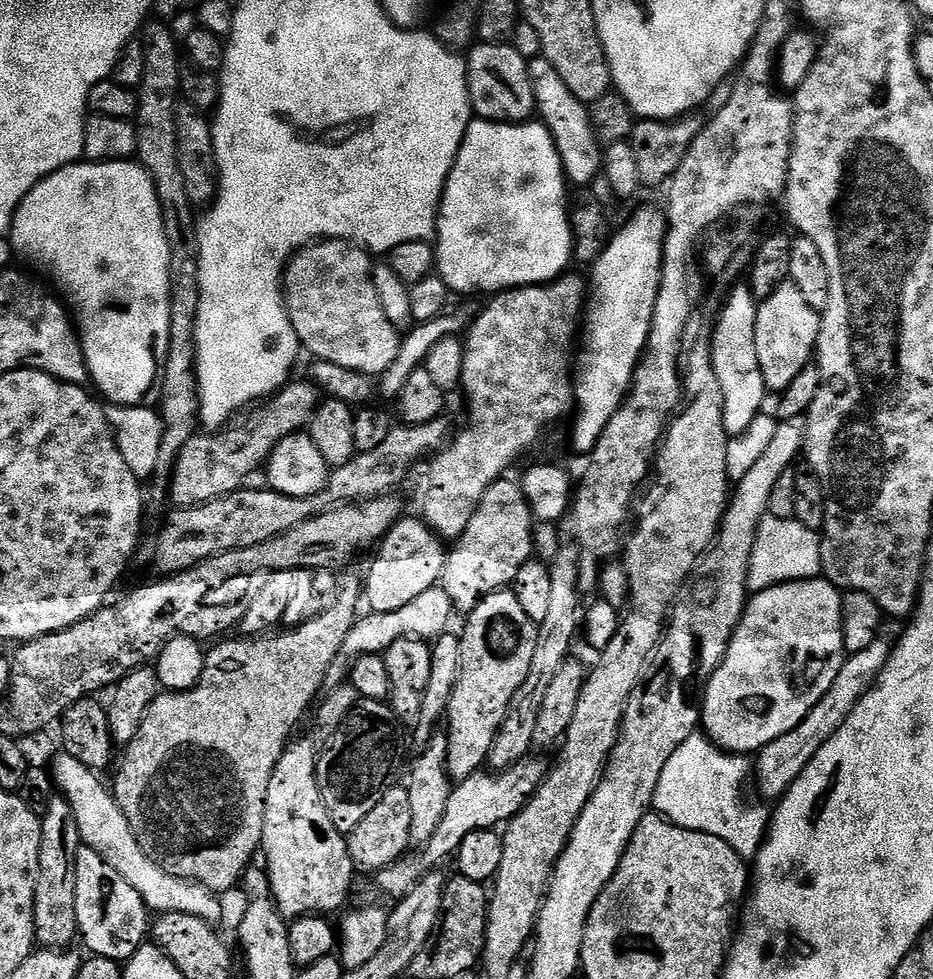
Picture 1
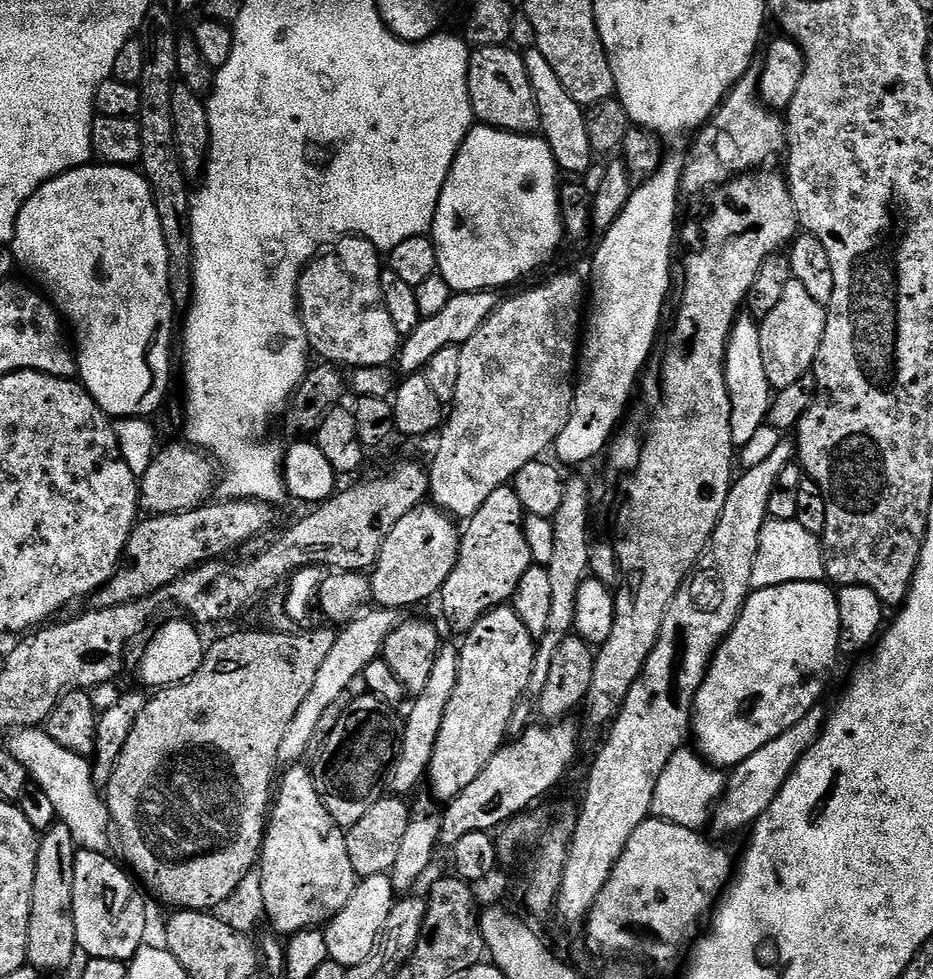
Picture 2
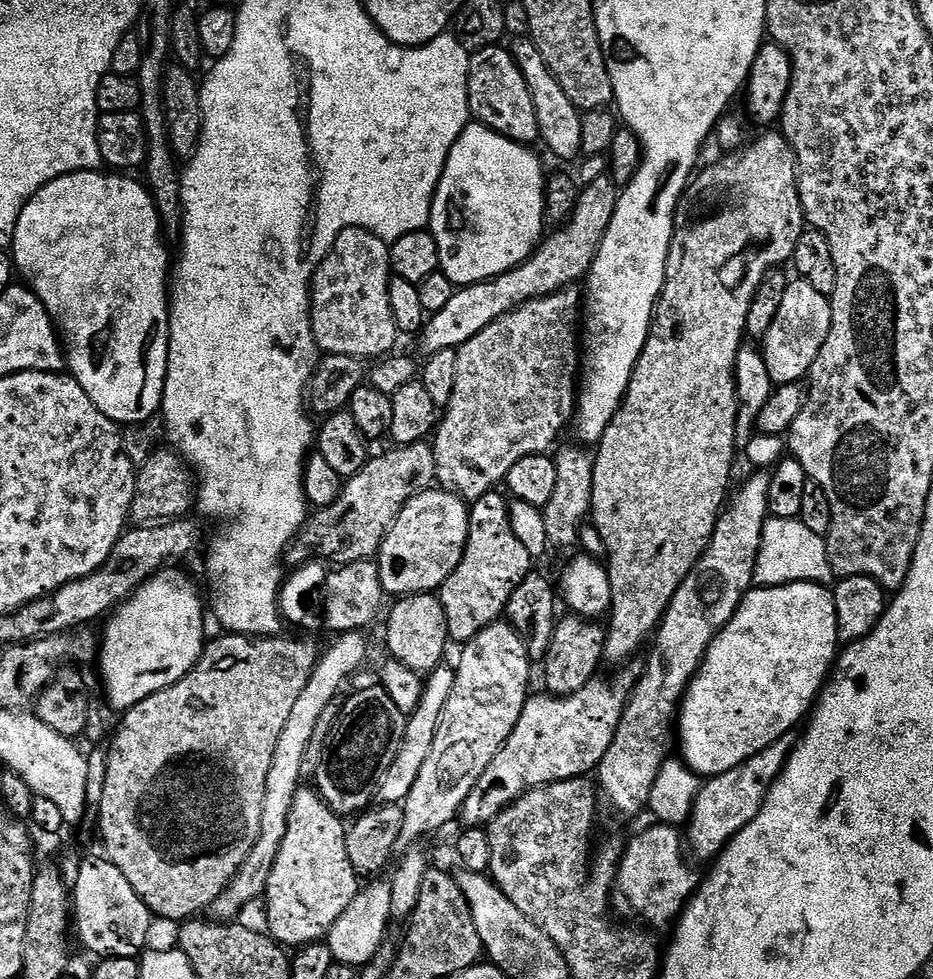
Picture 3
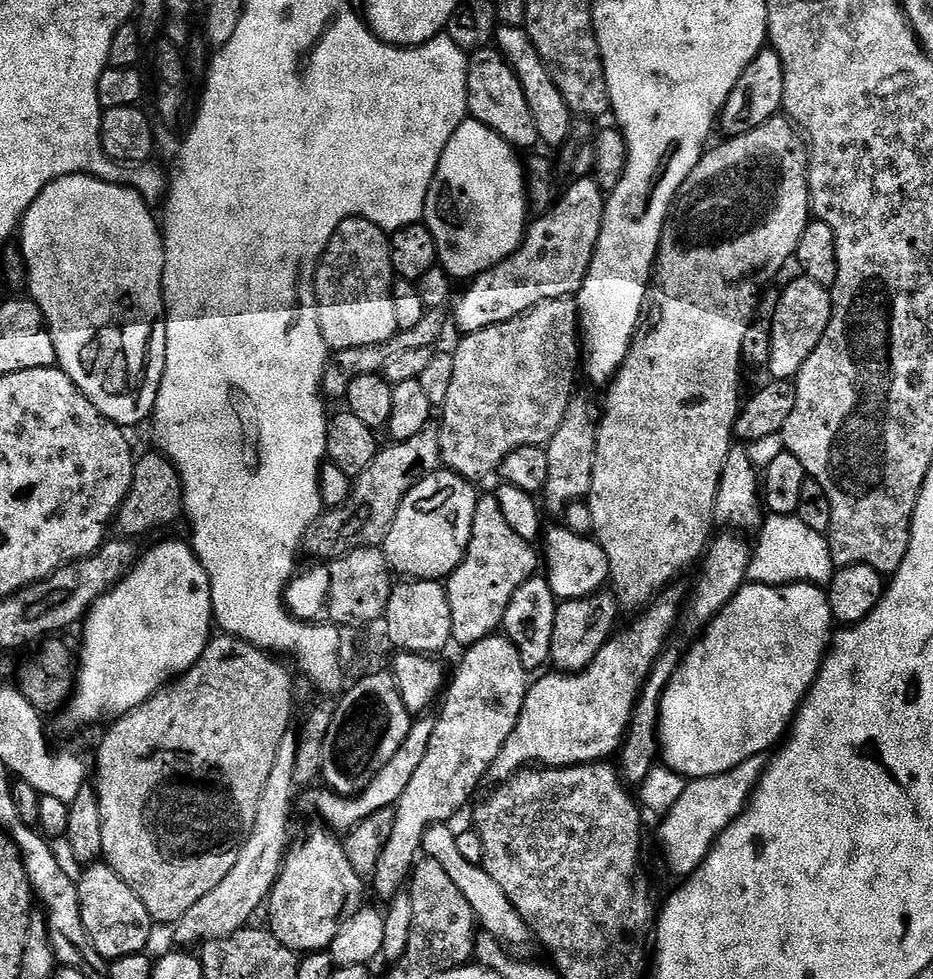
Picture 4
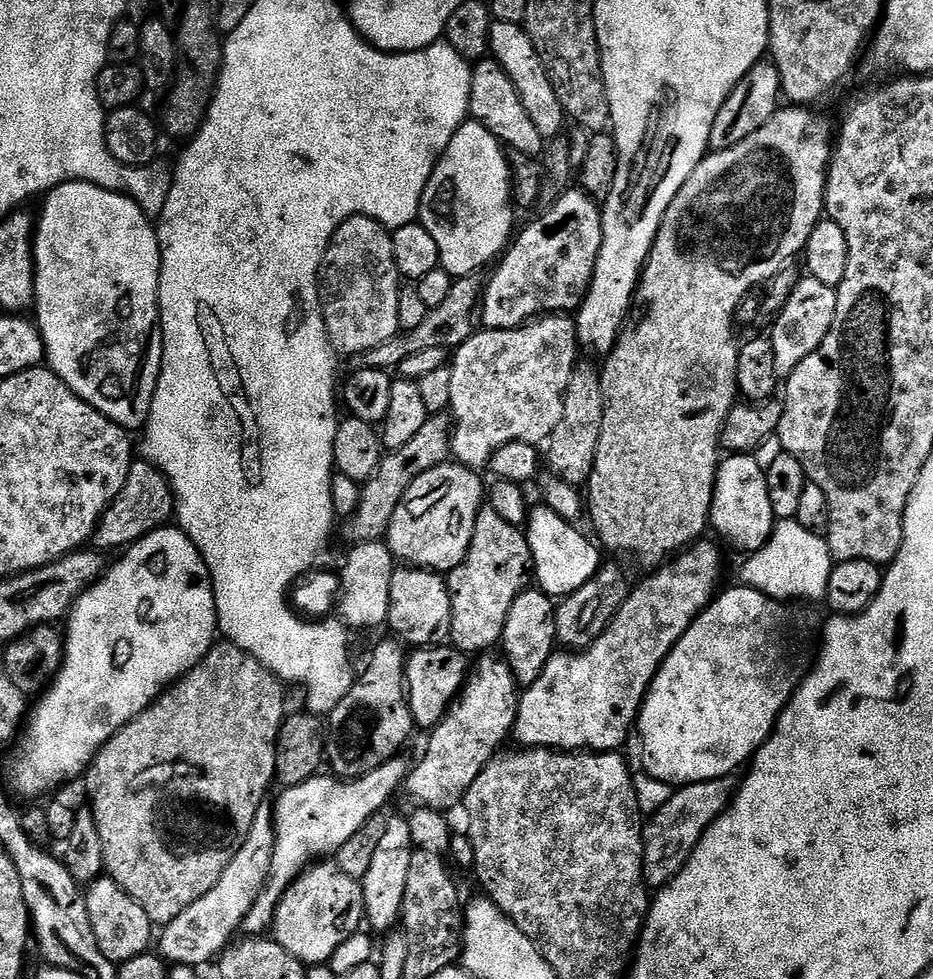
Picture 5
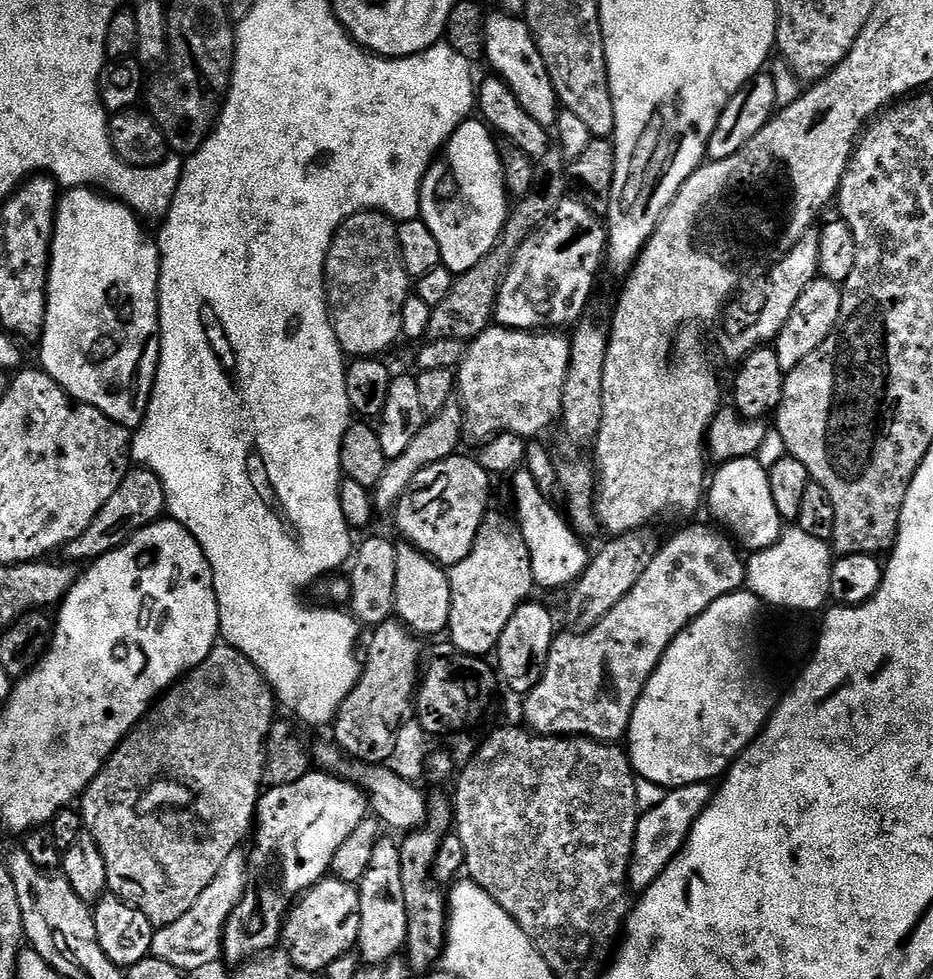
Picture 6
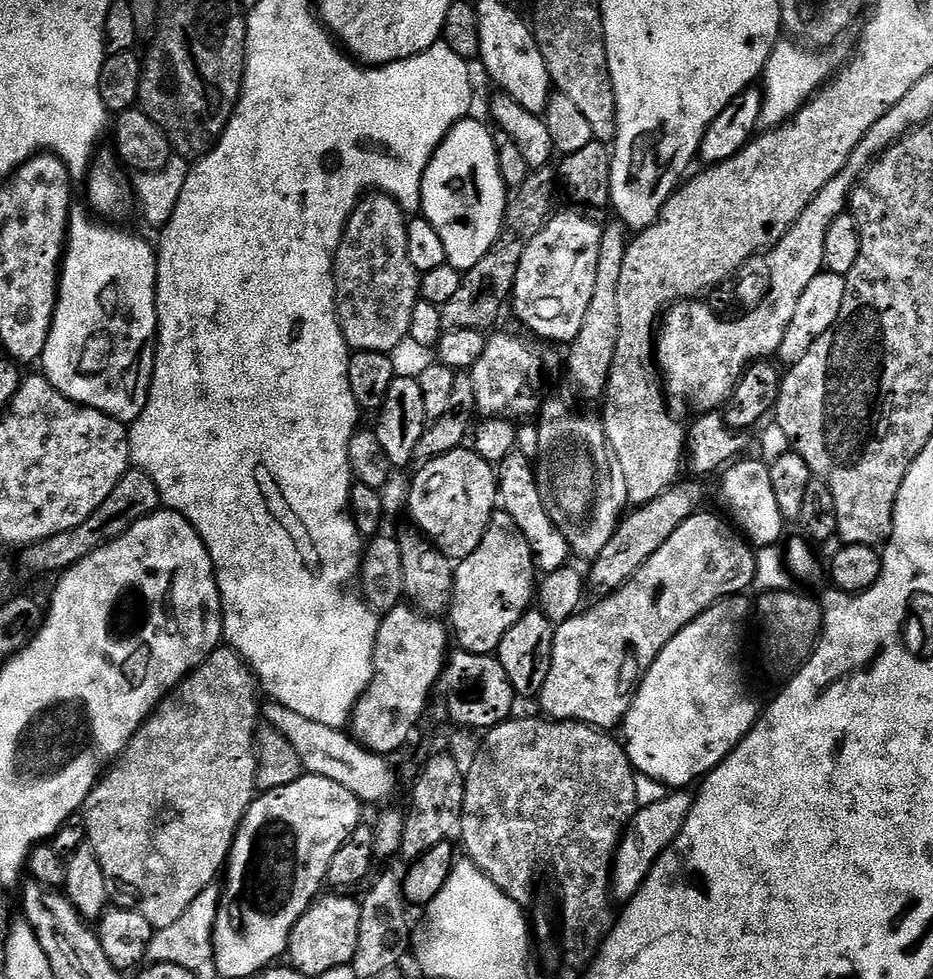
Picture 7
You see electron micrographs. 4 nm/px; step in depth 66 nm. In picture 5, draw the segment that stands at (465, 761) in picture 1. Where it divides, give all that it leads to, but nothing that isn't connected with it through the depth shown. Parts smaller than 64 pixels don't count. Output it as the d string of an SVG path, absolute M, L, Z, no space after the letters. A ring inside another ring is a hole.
M484 654L475 661L474 671L469 675L461 693L456 697L451 708L444 713L444 719L431 729L428 740L428 749L424 757L417 764L411 765L406 781L408 796L422 808L445 810L452 808L463 801L465 794L482 769L497 755L500 743L509 739L510 733L516 726L516 710L518 707L518 685L512 676L507 660L496 654ZM389 819L378 847L370 857L370 870L366 870L364 879L360 881L367 927L372 927L379 934L387 934L401 923L402 898L406 898L406 873L410 870L413 851L412 831L407 819Z

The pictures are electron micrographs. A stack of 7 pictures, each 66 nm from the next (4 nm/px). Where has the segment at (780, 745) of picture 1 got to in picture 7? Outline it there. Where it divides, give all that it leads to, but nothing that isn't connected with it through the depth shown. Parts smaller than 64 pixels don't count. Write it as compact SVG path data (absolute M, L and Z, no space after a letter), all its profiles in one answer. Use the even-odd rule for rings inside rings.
M688 790L673 791L662 802L654 802L654 806L640 808L628 824L620 844L616 847L616 859L612 862L612 898L616 902L627 902L638 894L642 882L650 874L654 862L678 838L682 826L686 822L688 812L692 808L694 796Z

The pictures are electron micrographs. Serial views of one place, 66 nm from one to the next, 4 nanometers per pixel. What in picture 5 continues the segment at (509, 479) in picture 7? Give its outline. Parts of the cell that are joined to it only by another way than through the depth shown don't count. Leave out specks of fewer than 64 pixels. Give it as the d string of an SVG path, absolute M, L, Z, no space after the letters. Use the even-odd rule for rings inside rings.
M543 504L535 505L529 511L524 533L530 546L532 574L537 587L548 596L563 598L570 595L574 590L581 589L602 567L601 549L594 542L593 545L580 530Z

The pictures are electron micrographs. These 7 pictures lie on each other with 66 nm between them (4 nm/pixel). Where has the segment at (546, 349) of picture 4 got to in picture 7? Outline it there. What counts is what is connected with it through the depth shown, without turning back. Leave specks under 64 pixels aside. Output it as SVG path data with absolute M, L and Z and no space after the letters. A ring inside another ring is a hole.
M500 332L484 341L482 358L471 368L474 402L481 417L500 416L513 422L524 422L537 415L542 403L540 379L544 376L544 360L532 344L520 336Z

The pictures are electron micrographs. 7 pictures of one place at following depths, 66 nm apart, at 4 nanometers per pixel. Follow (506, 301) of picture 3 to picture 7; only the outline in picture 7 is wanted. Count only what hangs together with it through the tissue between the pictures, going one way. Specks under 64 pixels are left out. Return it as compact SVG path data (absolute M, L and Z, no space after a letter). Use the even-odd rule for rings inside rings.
M571 210L572 212L560 212L548 217L546 226L542 230L538 230L535 238L530 238L530 242L526 246L526 254L522 254L522 262L518 262L518 274L514 278L514 286L512 287L512 295L510 297L510 308L516 311L516 316L533 332L536 336L541 336L544 340L553 340L556 344L568 346L572 340L576 339L578 332L582 328L582 322L585 320L586 310L589 309L590 298L593 297L594 282L597 281L598 252L602 245L602 236L604 228L596 225L594 221L587 220L585 213L580 210Z

